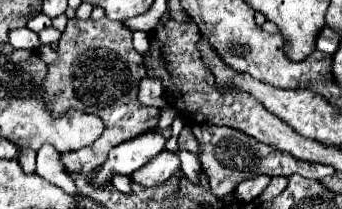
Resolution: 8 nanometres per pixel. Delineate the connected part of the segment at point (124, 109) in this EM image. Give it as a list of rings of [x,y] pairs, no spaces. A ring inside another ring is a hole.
[[[71,18],[59,40],[59,60],[47,68],[43,80],[47,108],[53,112],[63,112],[65,108],[93,112],[105,124],[103,134],[91,146],[61,154],[63,166],[71,172],[91,172],[105,162],[113,146],[135,138],[145,130],[157,128],[159,110],[137,102],[137,86],[139,80],[145,78],[145,66],[141,54],[131,44],[131,36],[133,32],[123,22]],[[49,92],[55,94],[55,98],[49,98]]]

